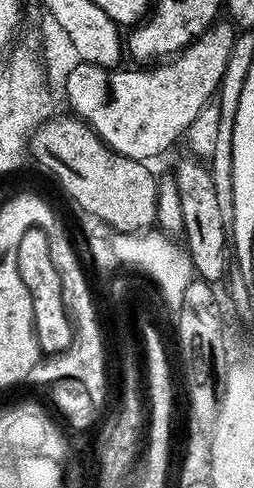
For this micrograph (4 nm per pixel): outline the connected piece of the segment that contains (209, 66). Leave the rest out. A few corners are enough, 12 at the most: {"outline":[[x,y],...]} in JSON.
{"outline":[[214,22],[149,69],[79,63],[69,110],[124,157],[185,136],[236,34]]}

